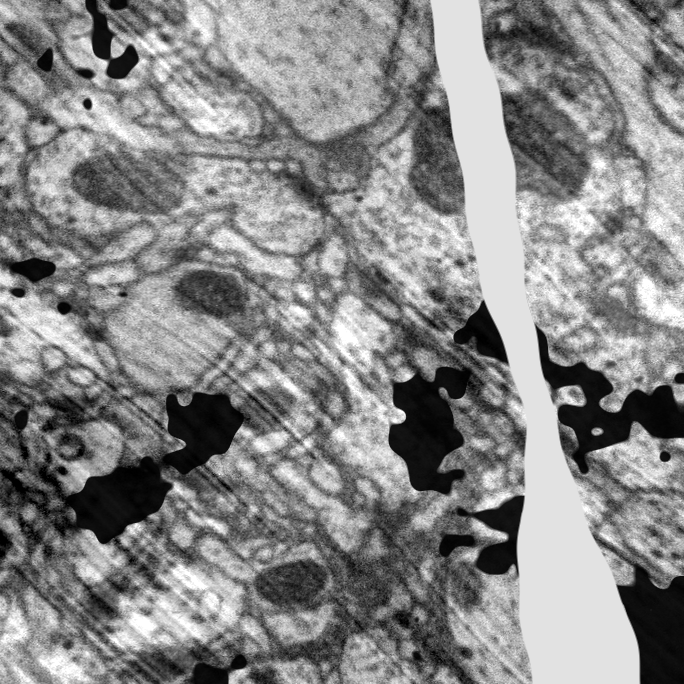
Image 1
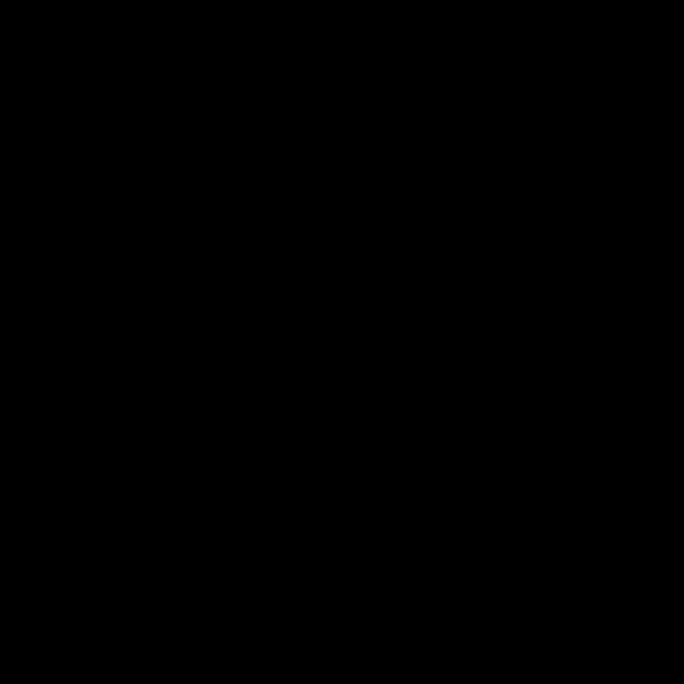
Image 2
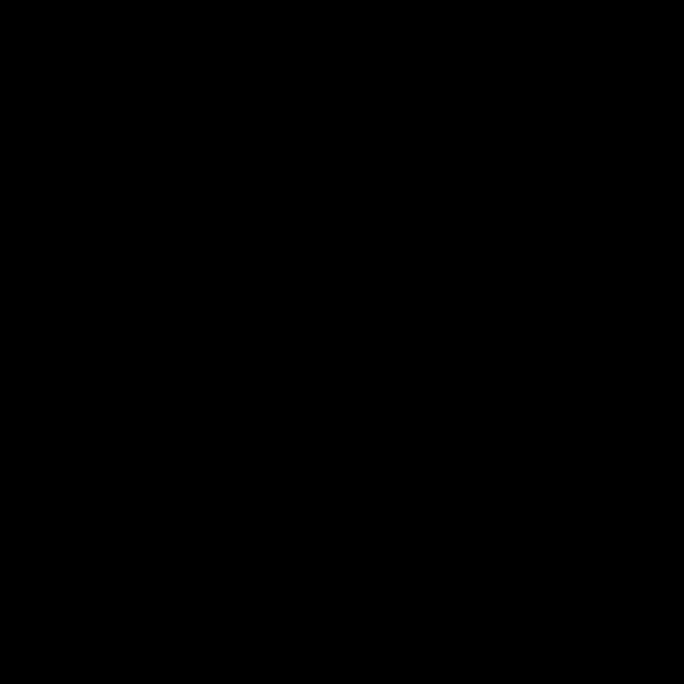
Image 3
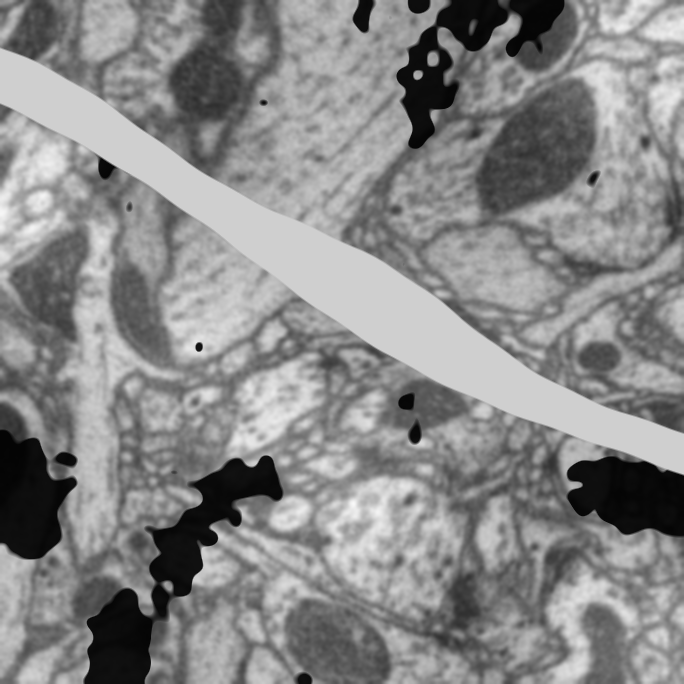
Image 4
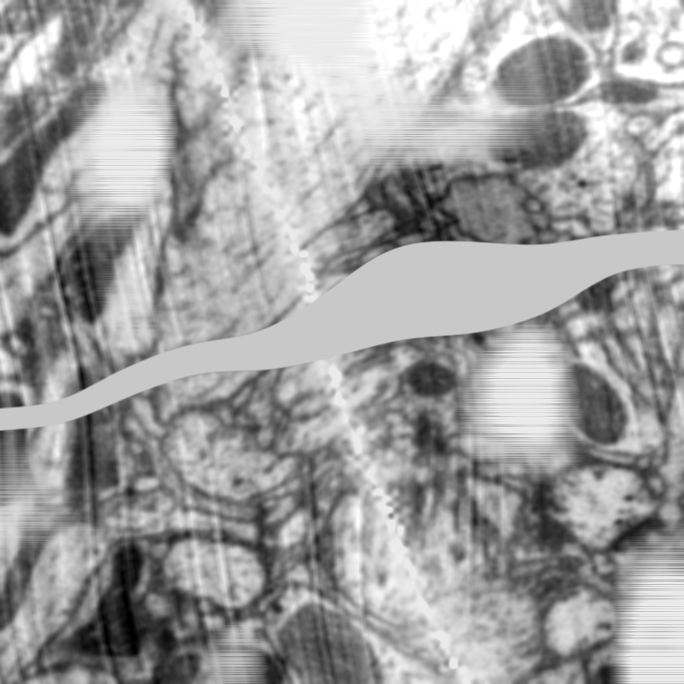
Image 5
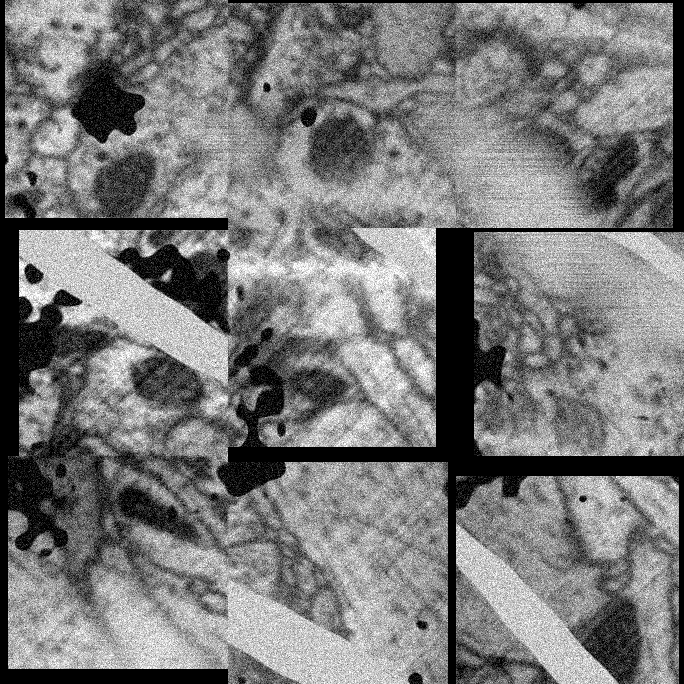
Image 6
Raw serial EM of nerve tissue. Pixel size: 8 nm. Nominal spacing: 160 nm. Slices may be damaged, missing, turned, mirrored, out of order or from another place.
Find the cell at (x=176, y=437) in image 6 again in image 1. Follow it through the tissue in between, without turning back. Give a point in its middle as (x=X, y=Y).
(x=180, y=318)

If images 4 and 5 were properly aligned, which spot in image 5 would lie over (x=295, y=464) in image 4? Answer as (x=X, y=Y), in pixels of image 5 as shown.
(x=321, y=458)

